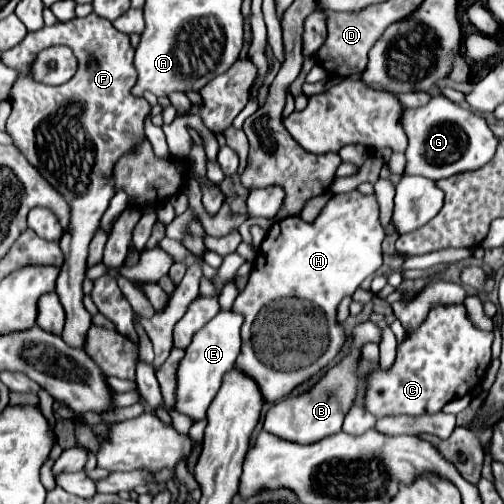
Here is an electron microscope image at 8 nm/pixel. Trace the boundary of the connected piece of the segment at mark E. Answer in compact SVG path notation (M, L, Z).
M231 310L229 312L219 312L205 326L205 330L199 330L195 334L193 342L185 350L185 356L183 356L183 360L179 362L179 368L177 368L177 390L175 390L173 410L189 416L193 422L199 422L199 420L205 418L205 412L207 412L211 400L215 398L215 394L219 392L219 388L223 384L223 376L233 370L235 360L239 356L241 324L243 324L243 316L239 316Z

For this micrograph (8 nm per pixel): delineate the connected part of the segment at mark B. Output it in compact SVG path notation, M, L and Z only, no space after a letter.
M363 322L355 328L353 332L353 346L351 346L351 356L345 358L341 364L335 368L327 370L327 374L303 396L297 398L287 398L283 402L277 402L275 406L269 408L265 416L265 430L297 444L313 444L319 442L327 436L333 436L341 430L343 418L349 412L355 392L357 392L357 376L355 376L355 360L361 352L361 346L367 342L379 342L381 340L381 330L373 322Z

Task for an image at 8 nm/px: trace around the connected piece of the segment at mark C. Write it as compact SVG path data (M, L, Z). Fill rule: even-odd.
M437 304L431 308L423 324L409 332L405 340L397 348L397 358L389 370L377 368L367 376L367 390L363 396L363 406L367 412L371 412L375 418L383 416L423 416L423 414L437 414L441 408L465 394L471 394L475 386L485 376L489 364L491 364L491 344L493 344L493 332L479 330L471 324L467 310L463 304Z

